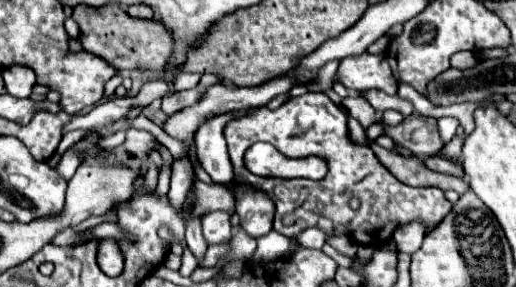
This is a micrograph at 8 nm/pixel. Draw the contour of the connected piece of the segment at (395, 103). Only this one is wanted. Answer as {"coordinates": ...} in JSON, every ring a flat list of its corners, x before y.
{"coordinates":[[368,89,368,91,360,91,360,95,376,109,376,111,386,111,386,109,396,109,396,111,400,111,404,117,410,117,412,115,412,111,414,111,414,107,408,103,408,101,404,101,404,99,400,99,398,95,394,95,394,97,390,97,390,95,386,95,386,93,382,93,382,91,376,91,376,89]]}

